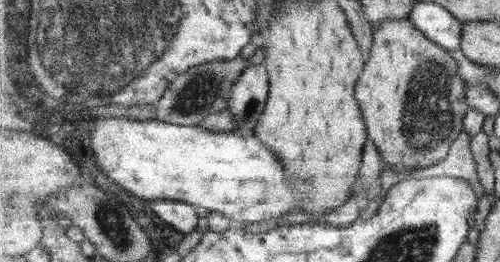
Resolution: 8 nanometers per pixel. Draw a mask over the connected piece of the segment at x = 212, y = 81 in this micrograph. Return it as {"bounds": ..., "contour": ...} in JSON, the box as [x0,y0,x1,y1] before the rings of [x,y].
{"bounds":[155,49,265,126],"contour":[[[262,49],[256,50],[256,56],[250,59],[236,57],[234,60],[207,62],[188,69],[186,73],[171,82],[163,97],[155,105],[156,119],[180,126],[196,126],[211,114],[228,109],[233,86],[243,70],[252,65],[261,65],[265,60],[265,50]]]}

